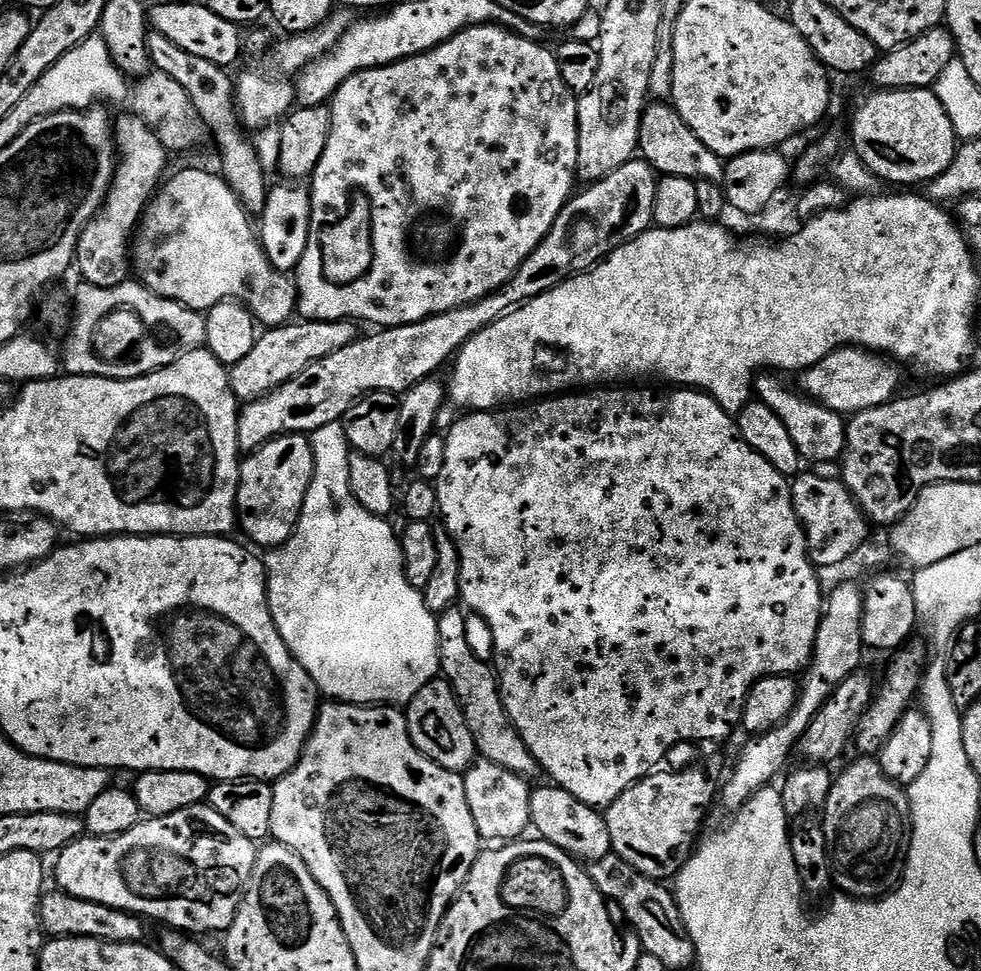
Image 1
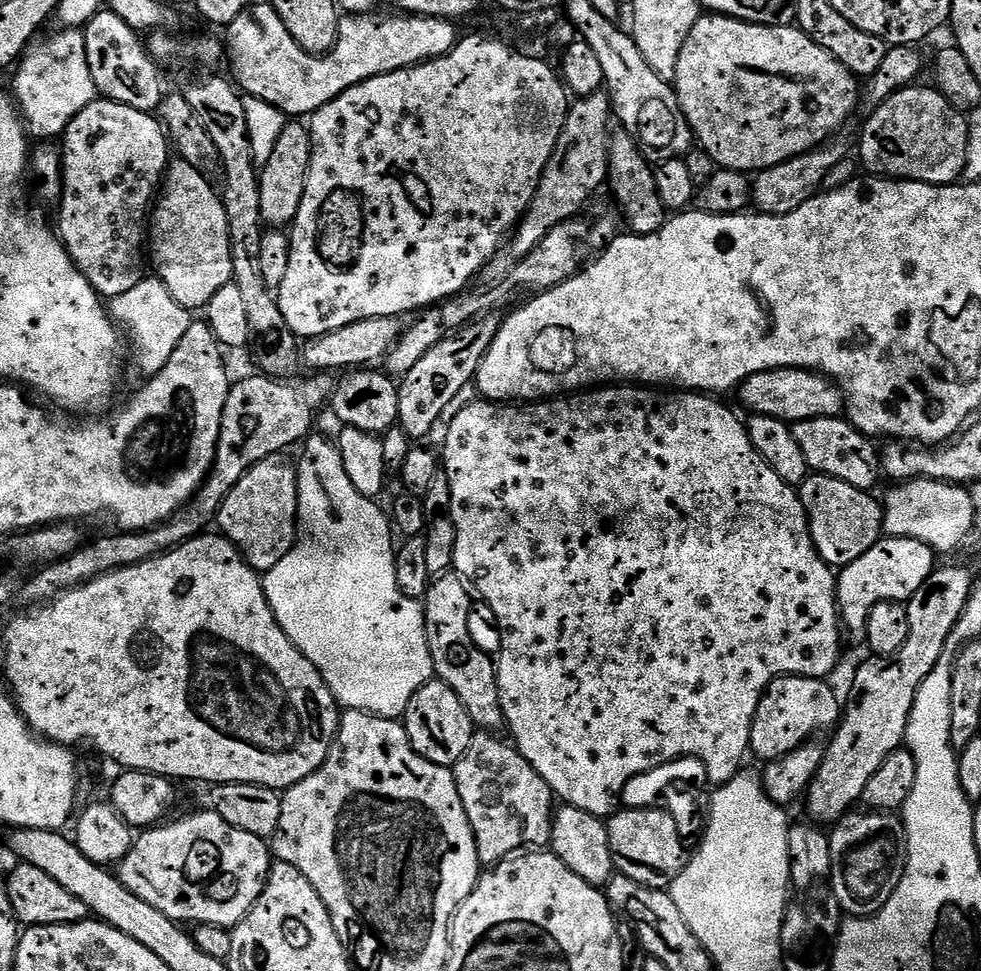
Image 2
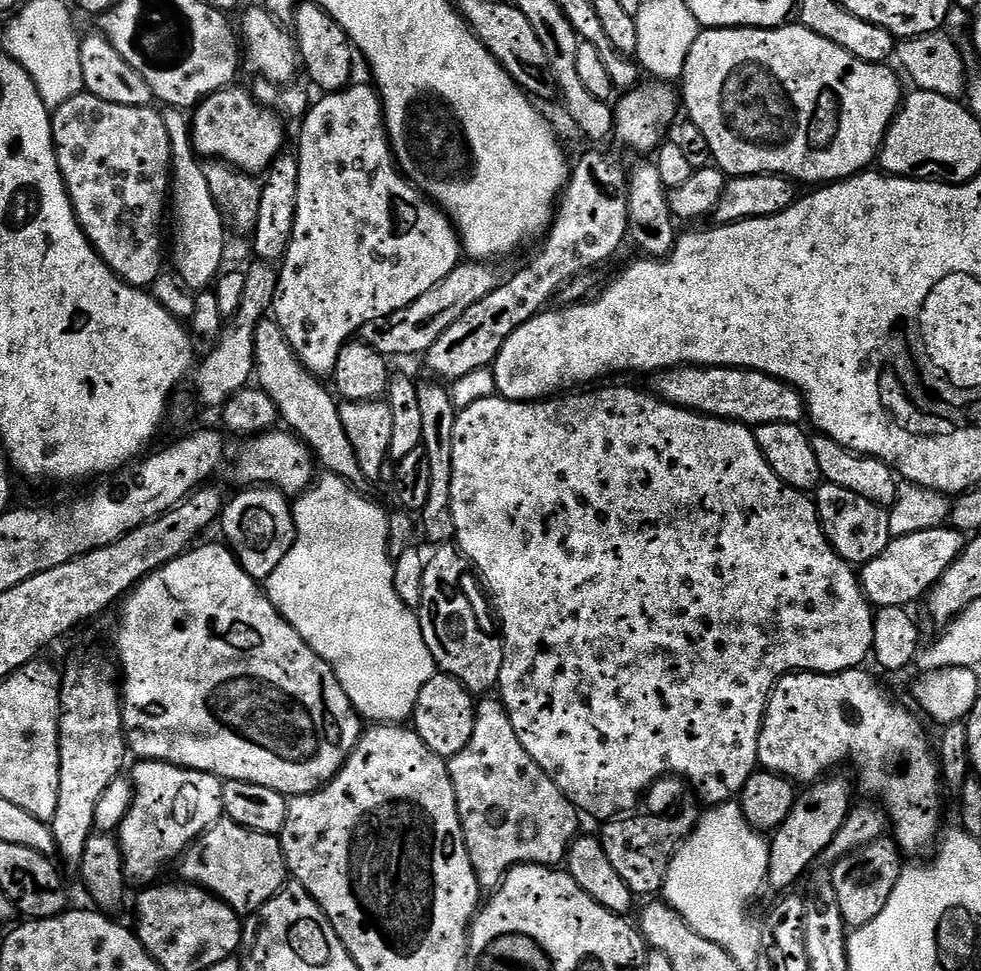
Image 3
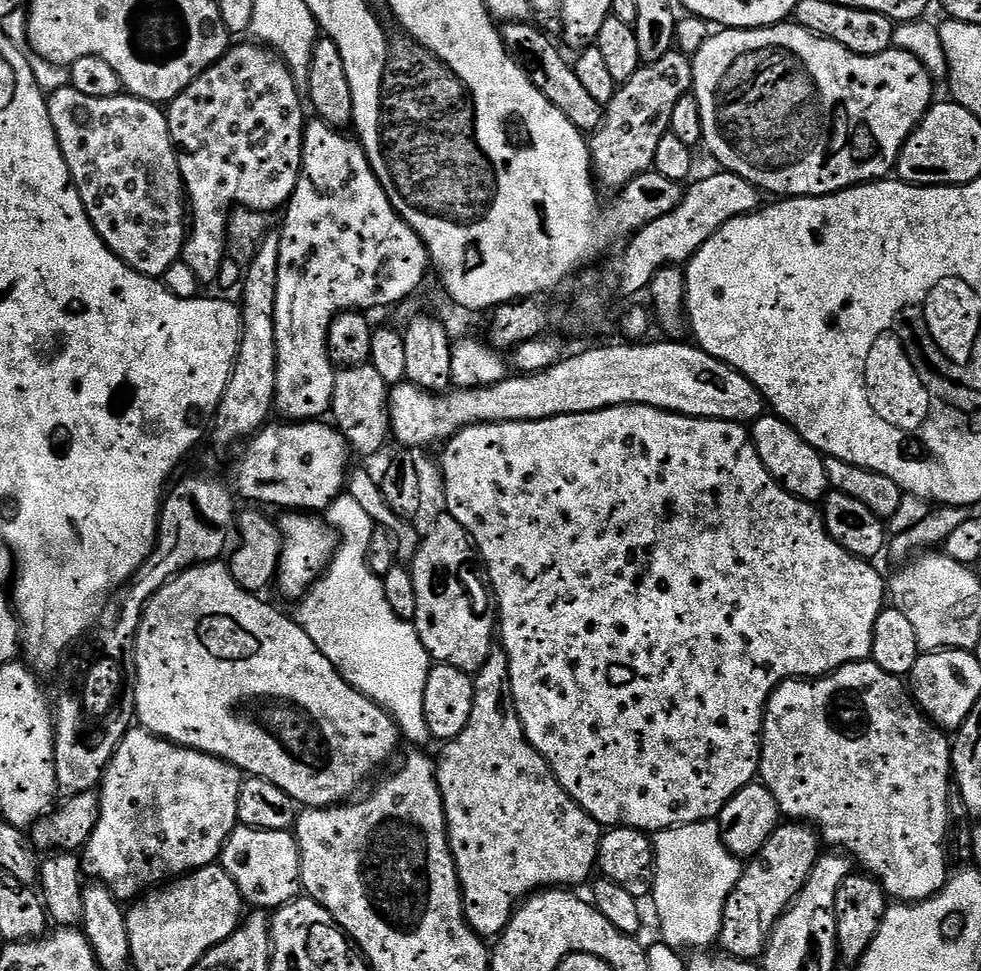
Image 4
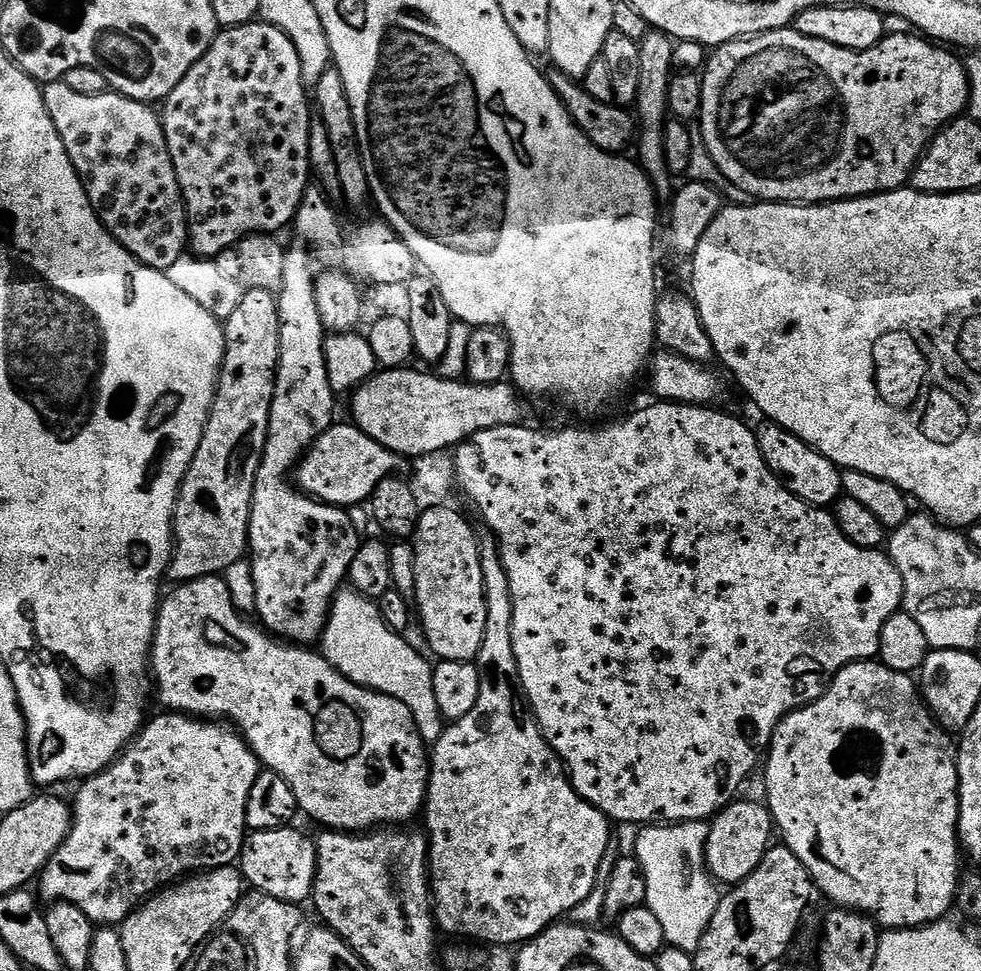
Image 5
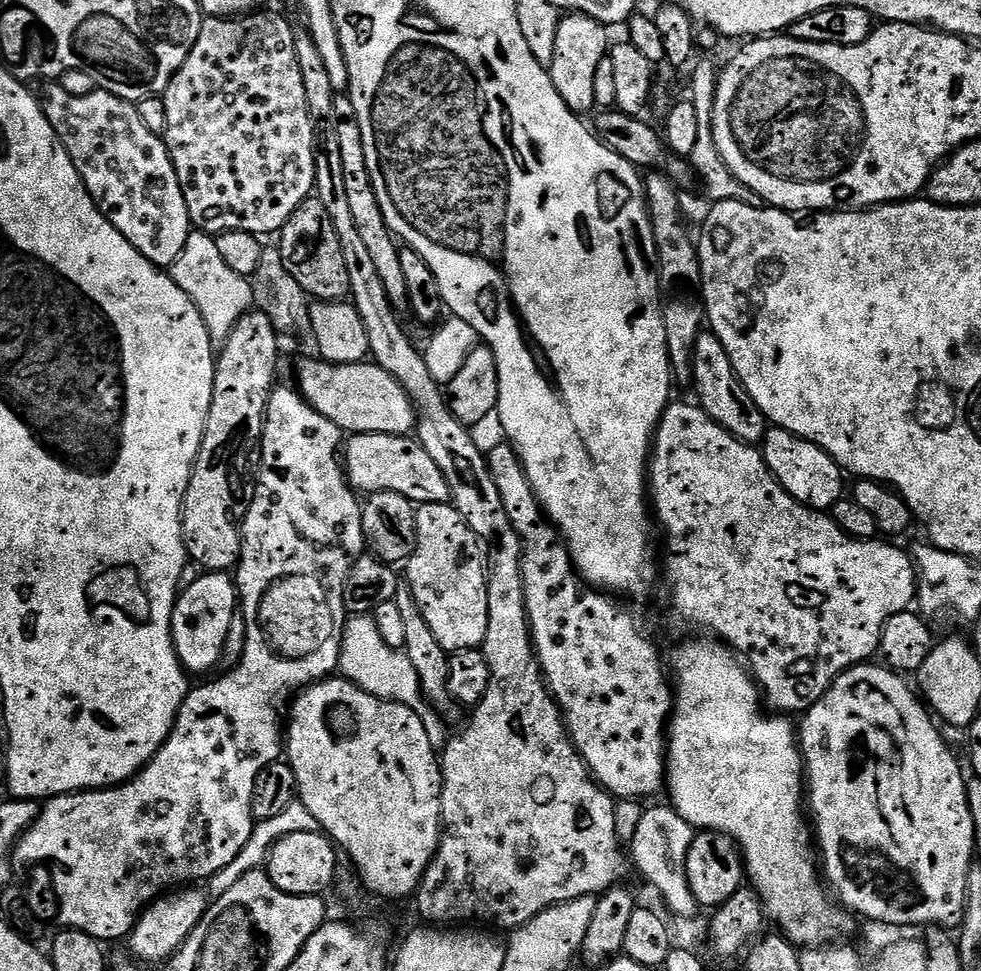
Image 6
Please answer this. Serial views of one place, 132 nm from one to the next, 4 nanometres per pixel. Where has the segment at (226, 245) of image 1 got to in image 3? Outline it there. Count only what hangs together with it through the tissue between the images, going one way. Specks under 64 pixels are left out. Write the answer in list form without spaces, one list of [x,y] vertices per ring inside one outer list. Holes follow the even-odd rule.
[[[165,107],[162,112],[166,130],[170,134],[172,151],[172,179],[170,181],[170,204],[176,207],[176,220],[180,223],[180,268],[178,275],[193,290],[204,290],[217,279],[224,260],[224,219],[220,217],[214,198],[210,198],[210,186],[206,182],[204,164],[192,147],[190,116],[185,109]]]

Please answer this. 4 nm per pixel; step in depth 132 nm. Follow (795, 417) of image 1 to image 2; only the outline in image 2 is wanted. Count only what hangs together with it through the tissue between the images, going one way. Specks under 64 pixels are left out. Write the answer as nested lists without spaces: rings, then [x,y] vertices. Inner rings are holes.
[[[827,416],[803,420],[791,425],[794,442],[802,449],[809,469],[821,476],[833,476],[850,482],[863,492],[872,492],[875,484],[882,480],[882,456],[871,439],[858,431],[847,419],[840,416]]]

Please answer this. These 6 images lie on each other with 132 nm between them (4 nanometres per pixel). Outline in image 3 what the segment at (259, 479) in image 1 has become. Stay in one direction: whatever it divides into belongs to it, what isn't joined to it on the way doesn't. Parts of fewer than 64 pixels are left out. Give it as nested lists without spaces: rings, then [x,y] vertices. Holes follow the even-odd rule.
[[[267,486],[259,490],[240,490],[236,497],[225,503],[222,513],[222,525],[227,547],[236,553],[236,559],[258,582],[267,581],[274,570],[278,570],[278,562],[286,558],[296,540],[296,523],[292,517],[292,504],[289,497],[275,488]]]

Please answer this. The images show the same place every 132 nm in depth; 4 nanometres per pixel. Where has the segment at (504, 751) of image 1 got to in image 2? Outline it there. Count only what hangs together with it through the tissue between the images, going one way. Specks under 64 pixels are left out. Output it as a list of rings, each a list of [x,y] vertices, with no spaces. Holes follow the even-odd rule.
[[[449,574],[435,577],[424,595],[424,625],[432,655],[432,671],[466,706],[473,725],[480,730],[500,730],[505,727],[504,711],[498,694],[496,662],[476,645],[472,637],[472,596],[463,576]]]

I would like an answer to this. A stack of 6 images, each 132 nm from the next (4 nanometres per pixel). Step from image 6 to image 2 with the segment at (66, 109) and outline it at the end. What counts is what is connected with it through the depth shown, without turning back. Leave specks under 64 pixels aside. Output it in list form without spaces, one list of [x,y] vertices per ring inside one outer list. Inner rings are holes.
[[[95,98],[65,126],[62,141],[64,141],[64,144],[62,143],[64,182],[58,201],[58,207],[60,207],[60,228],[58,227],[59,239],[68,252],[69,258],[76,264],[77,270],[90,282],[90,286],[94,286],[94,290],[98,295],[102,298],[121,296],[122,294],[126,294],[126,290],[134,290],[134,286],[138,286],[138,282],[142,282],[146,279],[144,264],[146,268],[146,229],[150,224],[150,209],[157,199],[158,189],[165,179],[166,169],[170,163],[170,155],[168,156],[168,148],[170,152],[170,141],[166,135],[166,129],[163,123],[161,123],[153,113],[134,110],[130,106],[122,106],[113,100]]]

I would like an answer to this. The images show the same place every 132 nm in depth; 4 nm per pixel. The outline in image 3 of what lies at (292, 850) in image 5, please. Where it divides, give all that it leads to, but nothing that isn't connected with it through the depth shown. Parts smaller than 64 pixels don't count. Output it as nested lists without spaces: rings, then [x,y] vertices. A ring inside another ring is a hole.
[[[222,818],[217,824],[212,825],[184,853],[183,864],[183,879],[189,885],[196,885],[211,892],[239,914],[259,913],[266,902],[270,902],[280,893],[290,876],[279,836],[246,830],[227,818]]]

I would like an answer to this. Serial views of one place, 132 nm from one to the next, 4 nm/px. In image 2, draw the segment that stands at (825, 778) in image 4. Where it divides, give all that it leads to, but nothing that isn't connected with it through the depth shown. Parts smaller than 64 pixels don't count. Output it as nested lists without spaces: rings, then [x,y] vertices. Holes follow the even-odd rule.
[[[779,676],[777,680],[764,692],[764,696],[758,702],[758,710],[752,719],[750,730],[750,742],[748,743],[751,755],[757,756],[760,762],[777,760],[786,754],[790,754],[795,748],[809,743],[815,732],[824,732],[835,729],[841,721],[842,700],[836,697],[834,689],[828,685],[829,681],[815,676]]]

